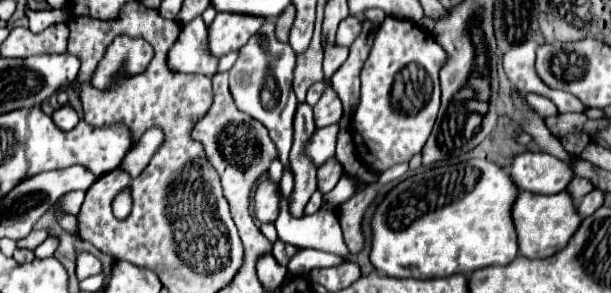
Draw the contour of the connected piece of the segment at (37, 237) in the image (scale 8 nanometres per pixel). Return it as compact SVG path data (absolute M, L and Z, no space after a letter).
M42 229L42 231L34 231L28 235L28 239L18 241L18 247L26 247L26 249L36 249L46 237L50 235L50 229Z

